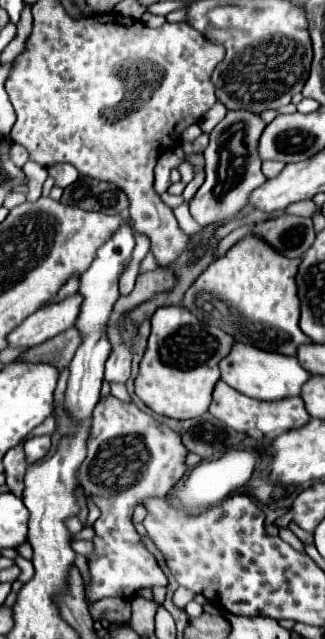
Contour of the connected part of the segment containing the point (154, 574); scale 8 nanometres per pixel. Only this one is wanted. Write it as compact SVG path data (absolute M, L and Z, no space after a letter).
M113 395L99 399L93 411L87 457L77 473L85 497L101 511L93 537L93 551L87 555L91 579L87 601L95 603L105 597L125 597L131 601L137 589L151 585L167 587L169 581L157 559L147 551L141 535L135 531L131 515L135 505L145 499L167 497L187 471L187 453L181 437L171 427L155 421L151 415L137 409L135 403L119 401Z

